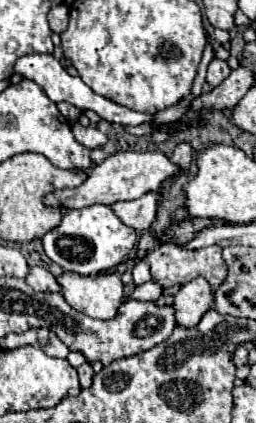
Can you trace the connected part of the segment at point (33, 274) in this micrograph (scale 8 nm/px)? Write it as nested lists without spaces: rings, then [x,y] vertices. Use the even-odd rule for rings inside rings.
[[[32,267],[30,273],[28,273],[28,277],[26,277],[26,283],[34,291],[44,291],[44,293],[46,291],[60,291],[56,277],[50,271],[46,271],[44,267]]]

